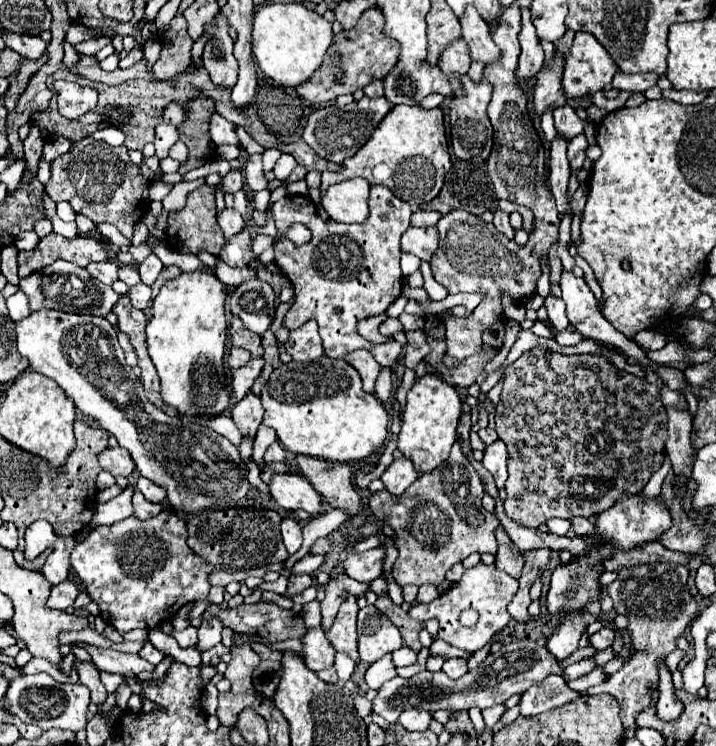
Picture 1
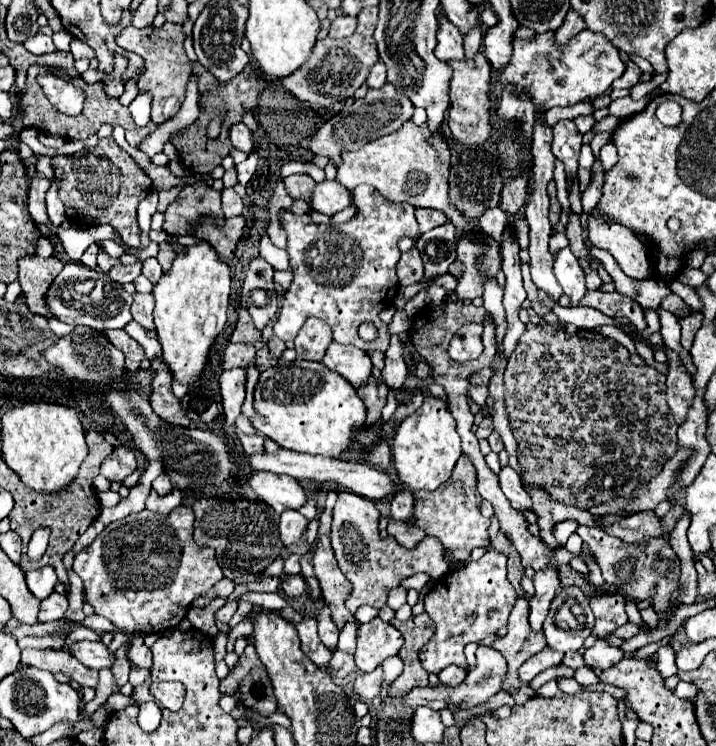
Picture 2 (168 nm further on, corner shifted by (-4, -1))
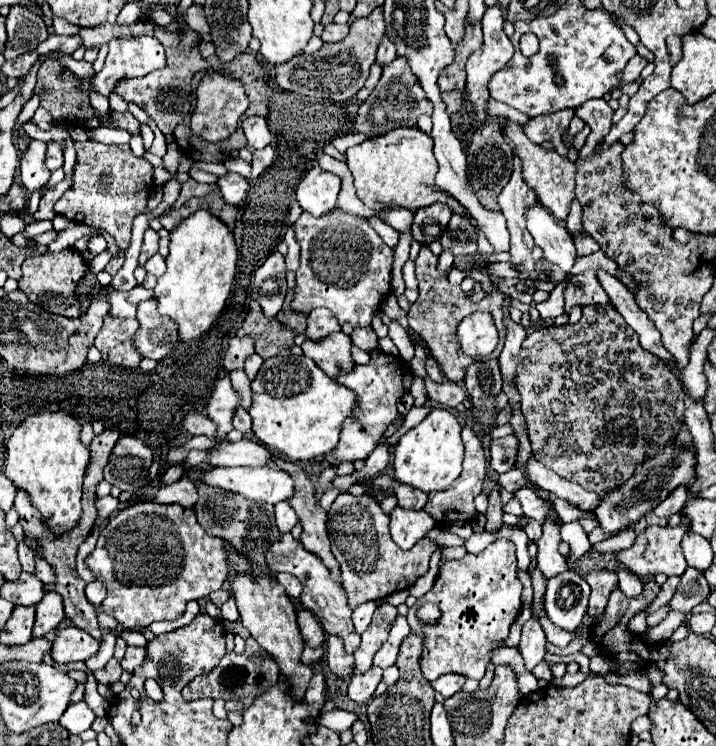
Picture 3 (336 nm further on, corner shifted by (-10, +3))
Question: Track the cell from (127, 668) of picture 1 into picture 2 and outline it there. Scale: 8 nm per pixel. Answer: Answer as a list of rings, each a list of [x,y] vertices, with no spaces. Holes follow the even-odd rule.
[[[88,640],[74,642],[70,644],[70,654],[76,660],[80,660],[84,666],[94,670],[102,670],[114,664],[114,654],[110,654],[106,644],[102,642],[88,642]]]

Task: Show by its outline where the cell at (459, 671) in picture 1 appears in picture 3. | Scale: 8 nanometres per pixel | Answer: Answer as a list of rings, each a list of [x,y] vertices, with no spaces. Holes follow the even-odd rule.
[[[446,674],[446,676],[440,676],[438,680],[434,680],[432,688],[436,692],[440,692],[444,698],[450,698],[464,686],[464,682],[466,682],[466,676],[462,676],[462,674]]]

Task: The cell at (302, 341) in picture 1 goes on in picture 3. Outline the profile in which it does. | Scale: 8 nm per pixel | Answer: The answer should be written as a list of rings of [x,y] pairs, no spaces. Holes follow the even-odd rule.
[[[316,308],[308,314],[308,328],[306,328],[308,340],[324,340],[328,334],[338,330],[340,330],[340,324],[330,310]]]

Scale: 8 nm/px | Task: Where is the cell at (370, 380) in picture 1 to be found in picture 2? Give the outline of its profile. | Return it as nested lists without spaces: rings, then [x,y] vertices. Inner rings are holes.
[[[332,342],[322,360],[326,368],[344,376],[352,386],[360,388],[372,374],[372,362],[364,350]]]

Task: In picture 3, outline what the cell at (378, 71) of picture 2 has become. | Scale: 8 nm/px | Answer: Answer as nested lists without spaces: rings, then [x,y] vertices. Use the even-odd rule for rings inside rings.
[[[384,36],[384,40],[380,42],[380,48],[378,48],[378,54],[376,54],[376,62],[384,68],[384,66],[390,64],[394,58],[396,58],[396,48],[394,48],[394,44],[390,44],[390,40],[386,40],[386,36]]]

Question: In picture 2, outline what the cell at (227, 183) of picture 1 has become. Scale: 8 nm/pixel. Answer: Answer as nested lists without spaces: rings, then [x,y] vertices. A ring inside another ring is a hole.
[[[252,152],[246,162],[242,162],[242,164],[236,166],[236,170],[238,170],[238,182],[242,186],[246,186],[250,182],[250,178],[254,176],[254,172],[258,168],[258,160],[260,160],[260,154],[258,152]]]

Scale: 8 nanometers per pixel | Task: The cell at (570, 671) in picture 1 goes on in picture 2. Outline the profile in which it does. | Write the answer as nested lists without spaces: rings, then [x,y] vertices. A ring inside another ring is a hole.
[[[596,640],[594,646],[588,648],[584,654],[586,666],[588,668],[600,668],[600,670],[608,670],[616,662],[620,662],[622,658],[624,658],[622,648],[610,646],[606,640]]]

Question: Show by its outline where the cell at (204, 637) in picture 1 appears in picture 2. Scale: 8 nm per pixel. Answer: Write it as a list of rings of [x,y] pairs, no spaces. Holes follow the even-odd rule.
[[[228,602],[226,606],[222,606],[218,612],[216,612],[216,618],[220,620],[220,622],[224,622],[224,624],[228,624],[230,622],[230,618],[234,616],[234,612],[236,612],[236,608],[238,608],[238,602]]]

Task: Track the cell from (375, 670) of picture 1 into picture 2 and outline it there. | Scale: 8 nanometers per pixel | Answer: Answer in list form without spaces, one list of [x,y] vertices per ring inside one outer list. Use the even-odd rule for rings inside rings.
[[[378,666],[370,674],[358,674],[356,676],[356,680],[354,680],[354,694],[358,694],[360,700],[370,702],[380,692],[380,684],[382,684],[382,668]]]

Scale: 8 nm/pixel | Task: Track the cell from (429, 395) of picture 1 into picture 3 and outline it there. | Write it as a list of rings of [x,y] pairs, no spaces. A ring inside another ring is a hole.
[[[432,408],[430,414],[414,428],[410,428],[396,444],[394,448],[394,476],[404,482],[410,484],[422,492],[432,492],[432,490],[446,490],[462,472],[462,456],[464,456],[464,444],[460,438],[460,422],[458,418],[446,410],[446,408]]]

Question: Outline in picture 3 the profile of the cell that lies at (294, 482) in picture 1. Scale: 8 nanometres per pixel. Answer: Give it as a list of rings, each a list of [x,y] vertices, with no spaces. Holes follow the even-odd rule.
[[[274,466],[212,468],[202,474],[202,482],[268,504],[278,504],[294,496],[294,480]]]

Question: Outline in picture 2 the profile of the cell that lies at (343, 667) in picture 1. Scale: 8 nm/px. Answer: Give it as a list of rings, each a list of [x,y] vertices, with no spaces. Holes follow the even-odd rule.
[[[348,622],[348,624],[340,630],[338,650],[344,650],[344,652],[348,652],[348,654],[354,654],[354,650],[356,650],[356,628],[358,628],[358,622]]]

